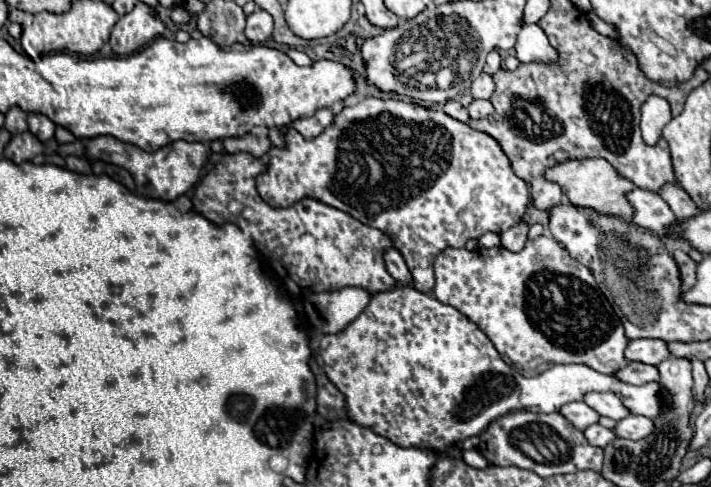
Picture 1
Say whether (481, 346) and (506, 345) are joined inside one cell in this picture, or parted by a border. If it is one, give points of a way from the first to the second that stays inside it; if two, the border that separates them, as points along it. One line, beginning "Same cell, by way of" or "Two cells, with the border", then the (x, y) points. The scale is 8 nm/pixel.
Two cells, with the border (461, 313), (469, 321), (475, 323), (489, 337), (499, 355), (513, 369), (519, 371), (521, 375), (532, 376)

